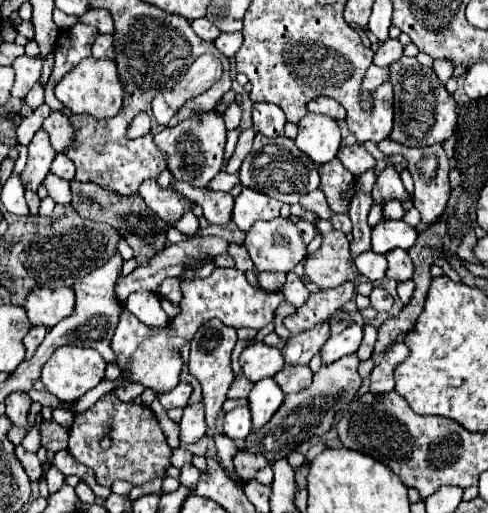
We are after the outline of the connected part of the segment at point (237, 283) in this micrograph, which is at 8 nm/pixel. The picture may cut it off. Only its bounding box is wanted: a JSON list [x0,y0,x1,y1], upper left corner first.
[112,269,282,393]

